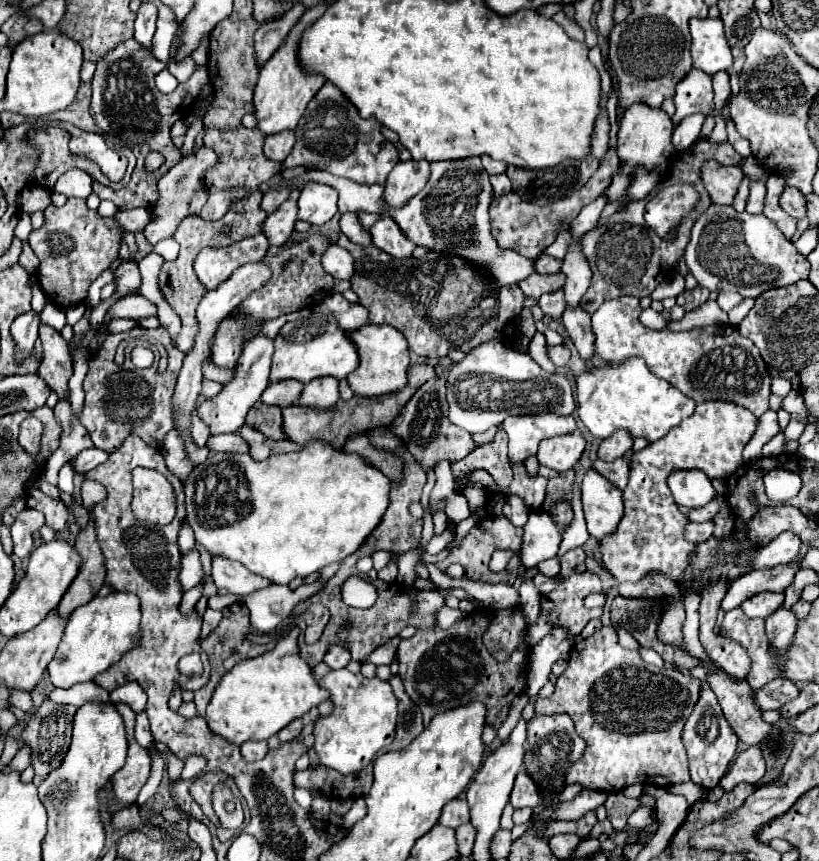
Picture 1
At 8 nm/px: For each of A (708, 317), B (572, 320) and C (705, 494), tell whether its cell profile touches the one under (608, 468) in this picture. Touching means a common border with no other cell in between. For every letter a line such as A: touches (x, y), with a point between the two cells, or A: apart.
A: apart
B: apart
C: apart

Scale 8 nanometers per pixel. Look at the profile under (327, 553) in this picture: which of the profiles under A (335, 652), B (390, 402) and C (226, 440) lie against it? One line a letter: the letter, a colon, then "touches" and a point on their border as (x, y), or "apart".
A: apart
B: touches (326, 444)
C: touches (229, 452)

